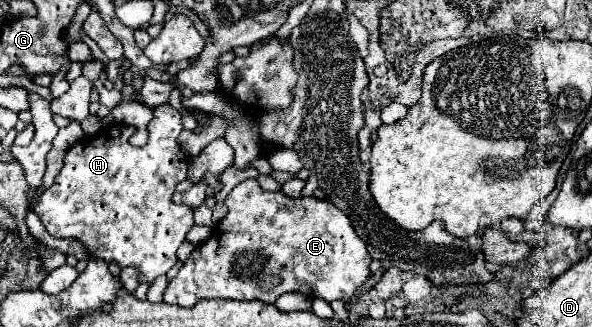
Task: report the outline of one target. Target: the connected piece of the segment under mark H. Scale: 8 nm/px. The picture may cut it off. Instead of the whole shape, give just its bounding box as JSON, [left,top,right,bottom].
[34,104,194,284]

